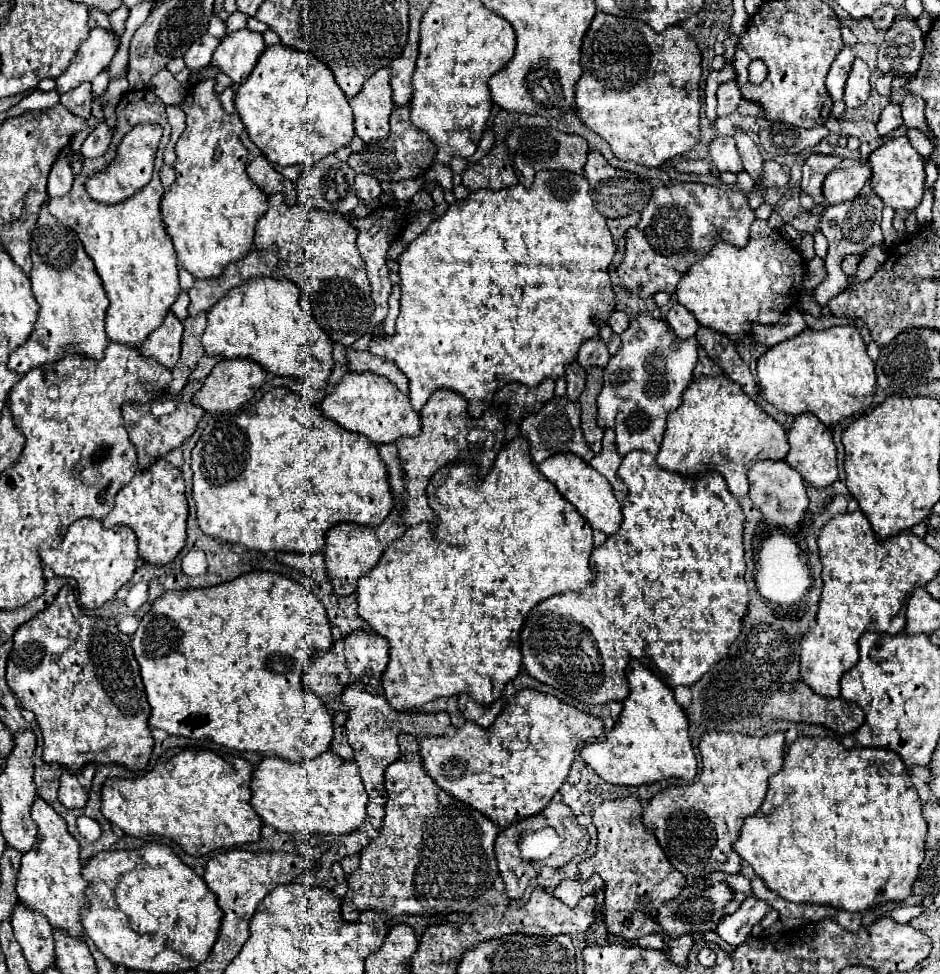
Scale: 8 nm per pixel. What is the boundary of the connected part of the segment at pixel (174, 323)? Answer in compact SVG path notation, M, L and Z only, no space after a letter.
M168 311L162 325L158 329L154 329L154 333L148 335L138 349L144 355L156 357L168 369L174 369L176 361L180 359L182 331L184 331L182 321L172 311Z

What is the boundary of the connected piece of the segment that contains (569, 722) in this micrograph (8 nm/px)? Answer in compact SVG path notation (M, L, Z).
M522 689L514 695L510 703L506 703L504 713L500 713L490 727L480 727L474 721L466 721L454 731L454 735L422 737L420 757L428 775L446 793L466 805L472 805L474 809L490 817L496 825L508 827L524 817L540 813L550 803L554 793L562 787L562 781L568 777L576 747L588 741L602 739L602 731L604 723L598 717L572 707L550 693Z

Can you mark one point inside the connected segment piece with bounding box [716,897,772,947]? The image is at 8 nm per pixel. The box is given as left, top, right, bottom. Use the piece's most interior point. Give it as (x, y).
(734, 929)

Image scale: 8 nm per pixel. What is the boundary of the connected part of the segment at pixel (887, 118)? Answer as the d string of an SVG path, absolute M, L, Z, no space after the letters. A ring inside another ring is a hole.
M888 105L882 113L880 113L880 119L876 123L876 129L880 135L888 135L892 129L900 127L902 125L902 117L900 117L900 105Z

